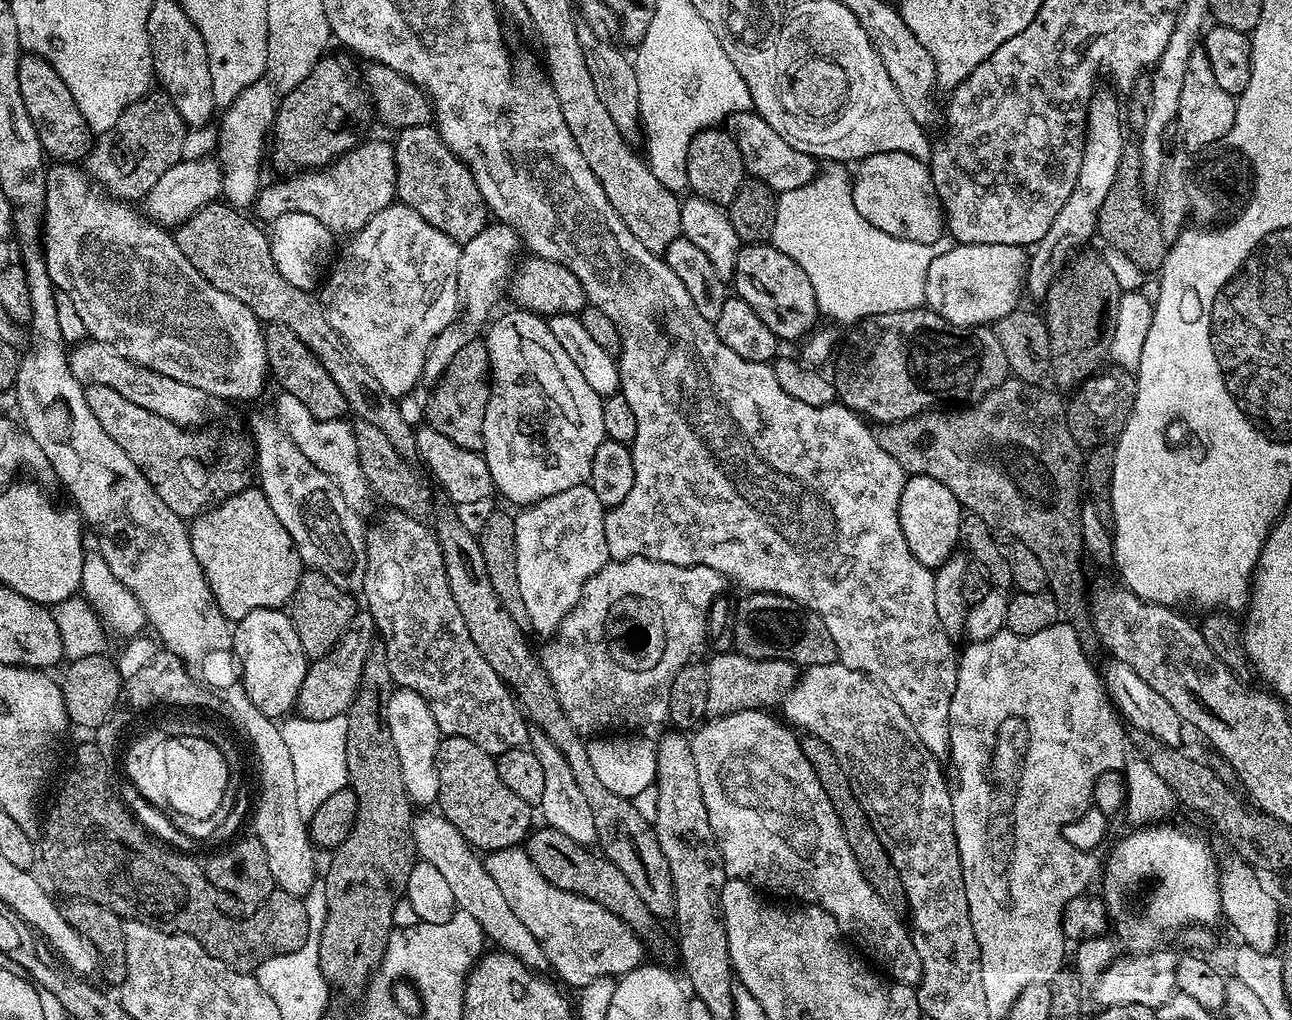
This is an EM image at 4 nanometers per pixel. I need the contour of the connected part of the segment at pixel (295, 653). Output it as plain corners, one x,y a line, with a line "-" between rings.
263,608
246,614
246,618
235,621
234,626
242,626
242,659
239,660
242,676
256,676
254,706
267,716
287,717
290,712
288,680
298,682
306,678
310,663
298,642
291,615
279,608

